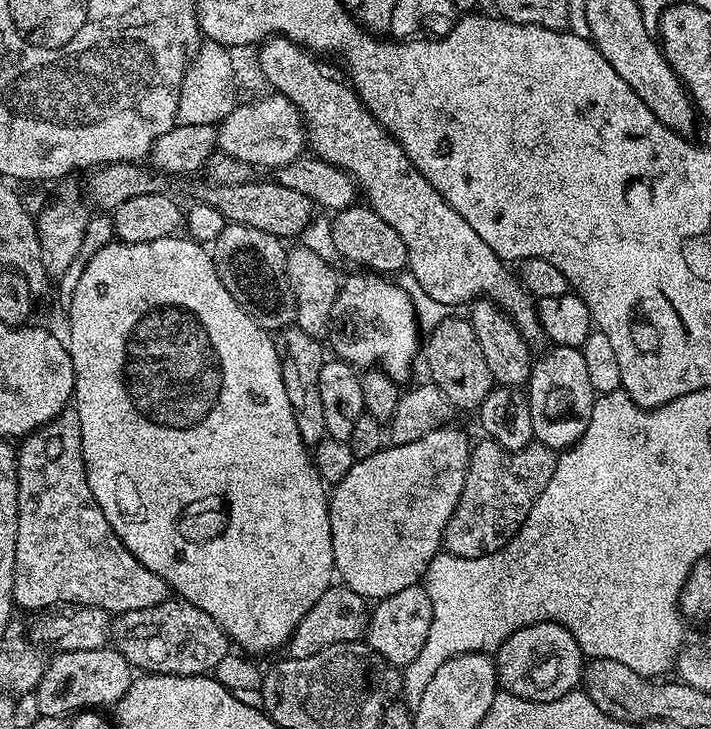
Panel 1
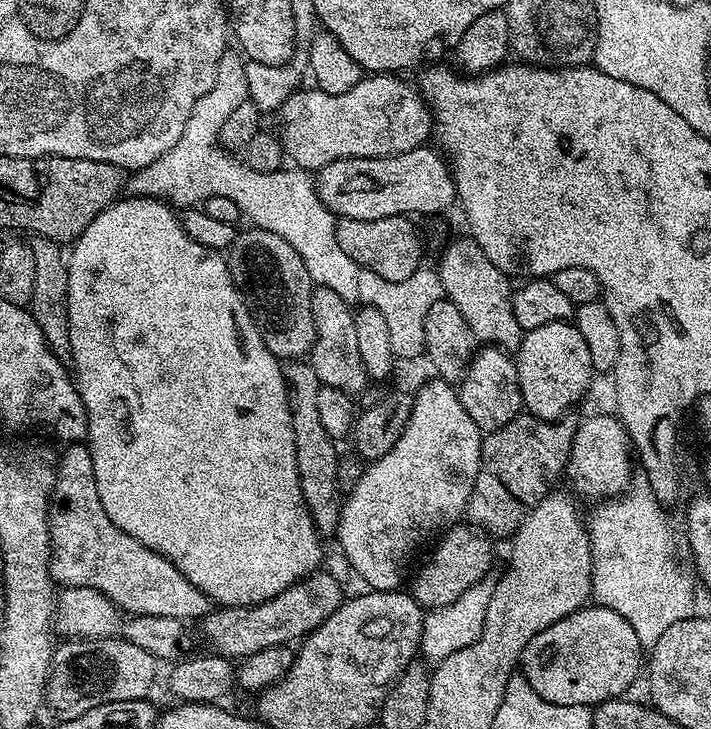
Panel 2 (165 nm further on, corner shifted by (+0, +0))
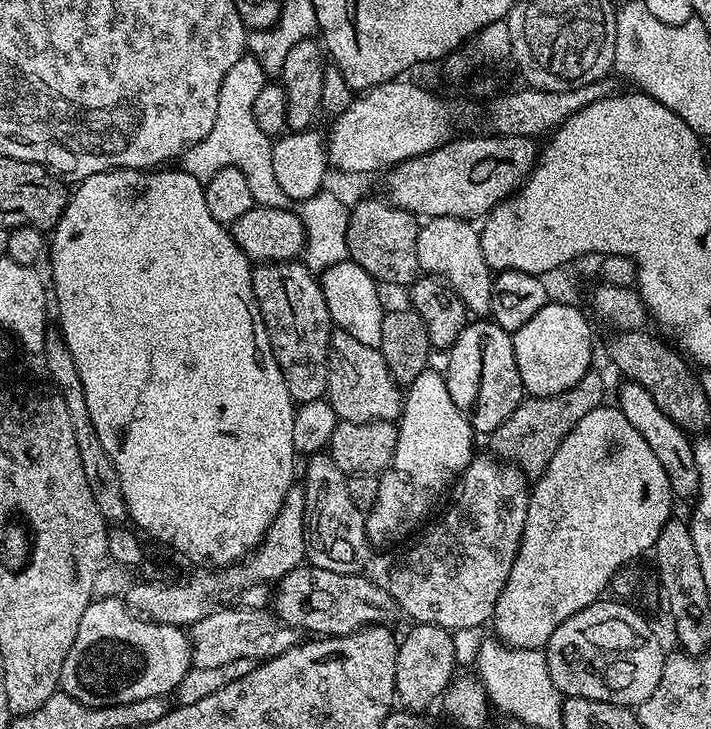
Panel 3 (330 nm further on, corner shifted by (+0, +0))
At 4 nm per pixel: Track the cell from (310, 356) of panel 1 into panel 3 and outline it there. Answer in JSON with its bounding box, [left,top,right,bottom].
[302,454,374,574]

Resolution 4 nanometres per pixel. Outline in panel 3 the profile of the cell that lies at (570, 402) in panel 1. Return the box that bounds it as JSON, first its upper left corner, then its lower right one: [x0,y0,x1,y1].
[512,302,593,396]

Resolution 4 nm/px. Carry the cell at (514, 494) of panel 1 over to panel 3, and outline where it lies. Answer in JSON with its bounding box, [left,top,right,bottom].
[490,370,604,482]

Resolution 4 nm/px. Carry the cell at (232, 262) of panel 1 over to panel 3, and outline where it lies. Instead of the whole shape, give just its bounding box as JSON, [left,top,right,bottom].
[252,259,334,405]

